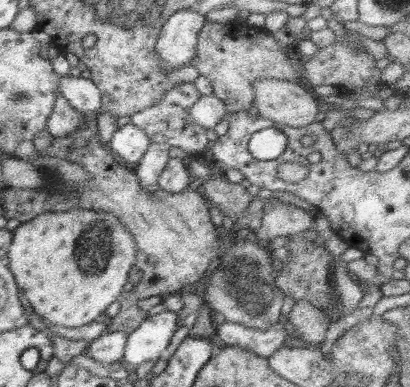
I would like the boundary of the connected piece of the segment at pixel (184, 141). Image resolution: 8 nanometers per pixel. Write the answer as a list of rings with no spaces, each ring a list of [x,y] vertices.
[[[194,83],[179,85],[175,89],[169,89],[159,103],[134,113],[130,117],[130,123],[142,129],[153,143],[167,143],[171,149],[182,149],[189,158],[196,157],[204,152],[210,142],[206,136],[206,129],[190,114],[191,108],[200,97]]]

